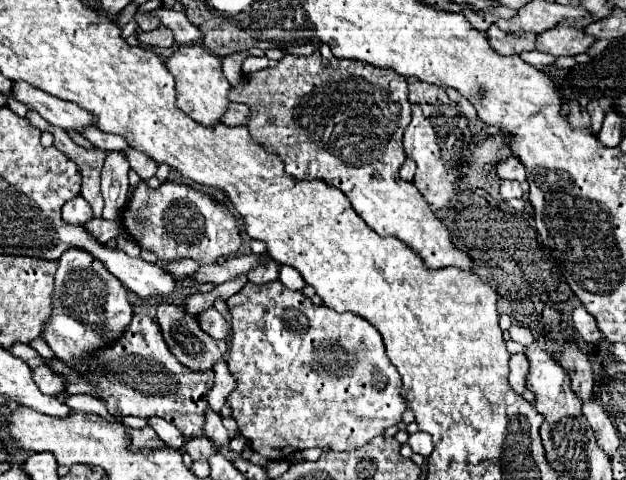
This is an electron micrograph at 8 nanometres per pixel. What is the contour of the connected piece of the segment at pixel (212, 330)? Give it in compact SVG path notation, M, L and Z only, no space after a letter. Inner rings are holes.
M209 308L209 310L199 312L197 314L197 320L199 320L201 330L205 330L211 338L217 338L217 340L225 340L227 338L229 326L227 326L225 318L215 308Z

